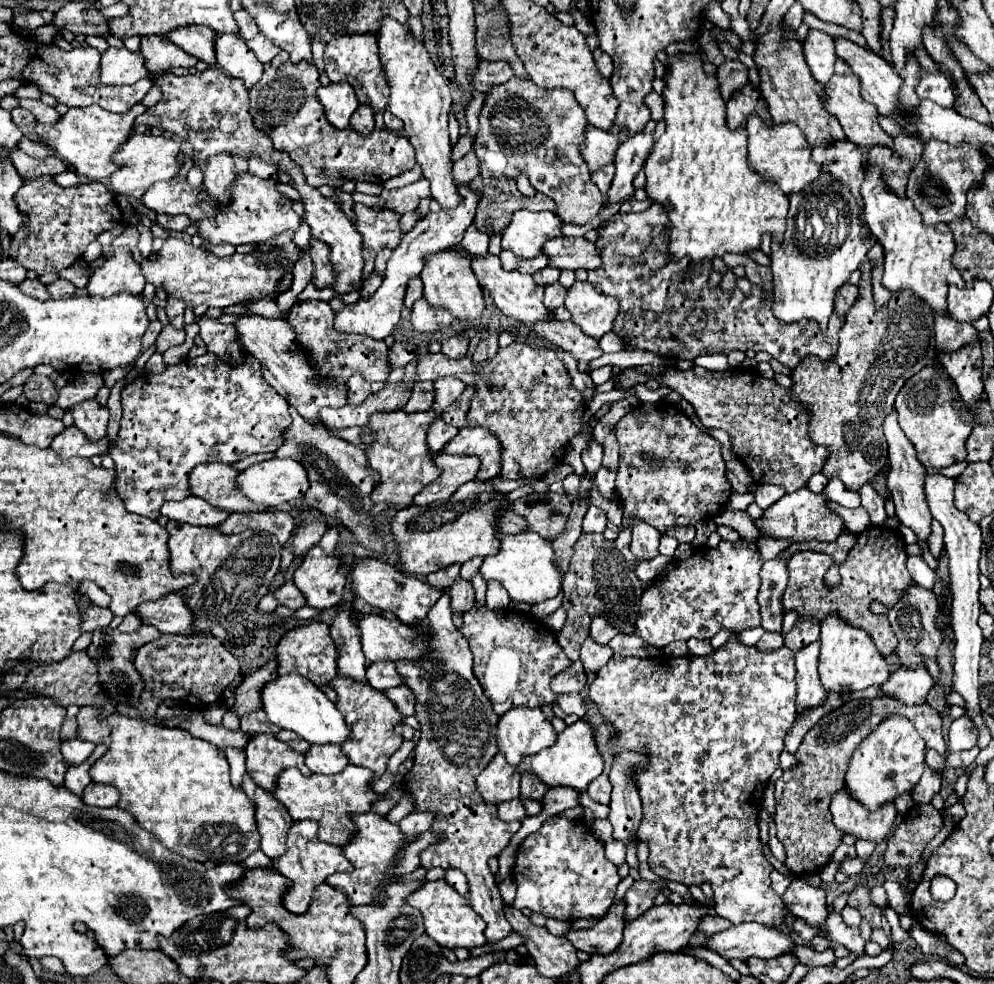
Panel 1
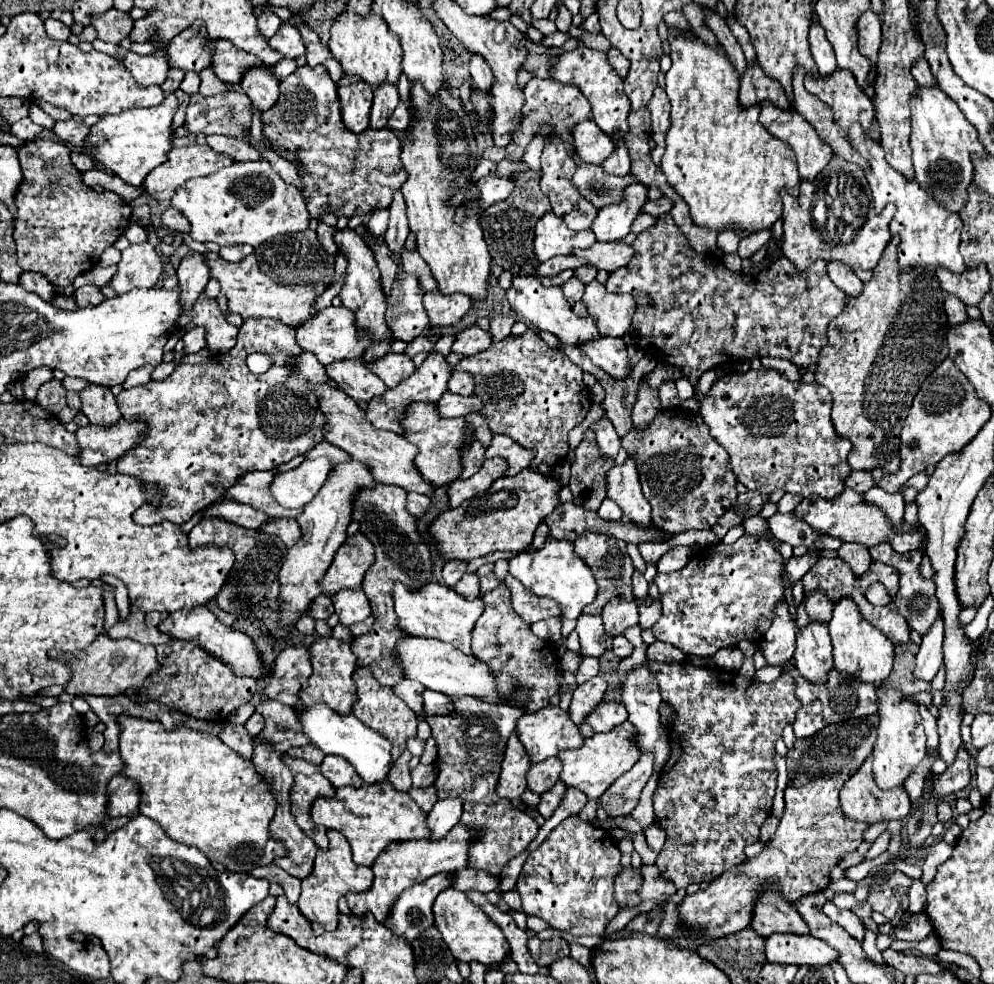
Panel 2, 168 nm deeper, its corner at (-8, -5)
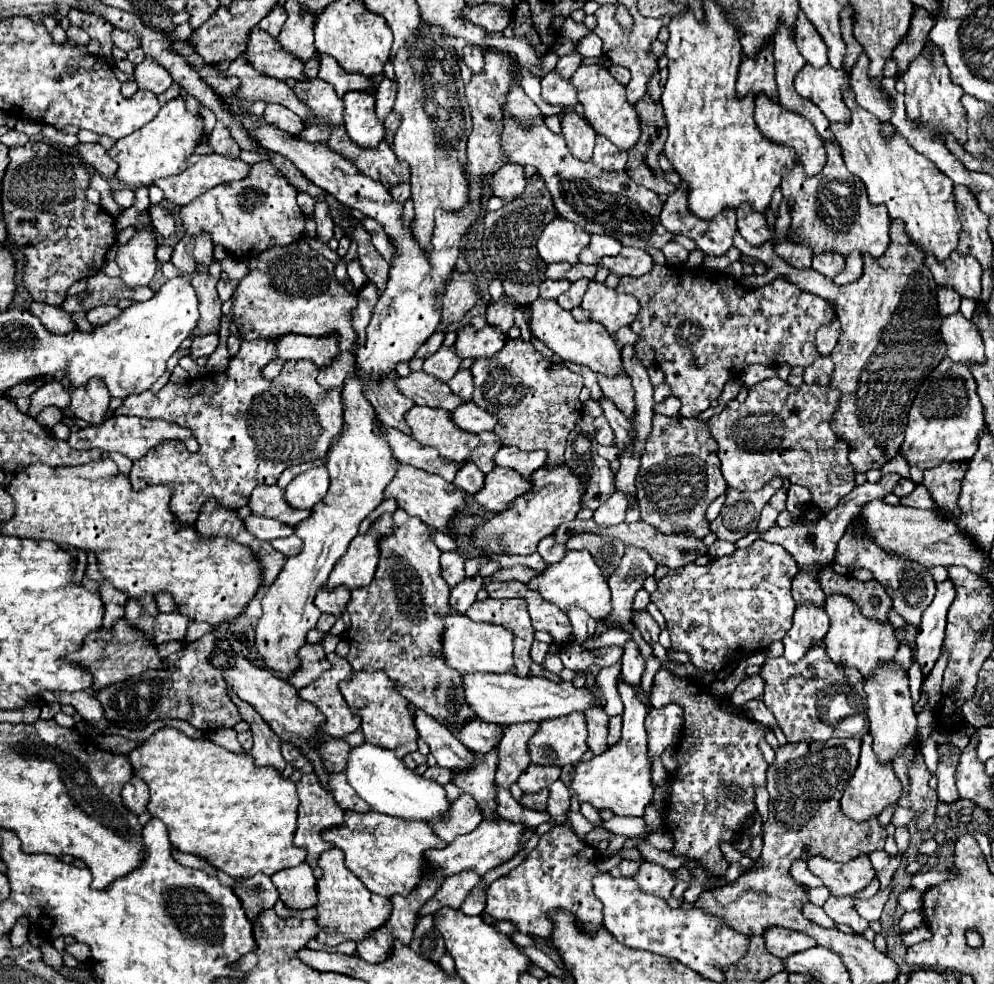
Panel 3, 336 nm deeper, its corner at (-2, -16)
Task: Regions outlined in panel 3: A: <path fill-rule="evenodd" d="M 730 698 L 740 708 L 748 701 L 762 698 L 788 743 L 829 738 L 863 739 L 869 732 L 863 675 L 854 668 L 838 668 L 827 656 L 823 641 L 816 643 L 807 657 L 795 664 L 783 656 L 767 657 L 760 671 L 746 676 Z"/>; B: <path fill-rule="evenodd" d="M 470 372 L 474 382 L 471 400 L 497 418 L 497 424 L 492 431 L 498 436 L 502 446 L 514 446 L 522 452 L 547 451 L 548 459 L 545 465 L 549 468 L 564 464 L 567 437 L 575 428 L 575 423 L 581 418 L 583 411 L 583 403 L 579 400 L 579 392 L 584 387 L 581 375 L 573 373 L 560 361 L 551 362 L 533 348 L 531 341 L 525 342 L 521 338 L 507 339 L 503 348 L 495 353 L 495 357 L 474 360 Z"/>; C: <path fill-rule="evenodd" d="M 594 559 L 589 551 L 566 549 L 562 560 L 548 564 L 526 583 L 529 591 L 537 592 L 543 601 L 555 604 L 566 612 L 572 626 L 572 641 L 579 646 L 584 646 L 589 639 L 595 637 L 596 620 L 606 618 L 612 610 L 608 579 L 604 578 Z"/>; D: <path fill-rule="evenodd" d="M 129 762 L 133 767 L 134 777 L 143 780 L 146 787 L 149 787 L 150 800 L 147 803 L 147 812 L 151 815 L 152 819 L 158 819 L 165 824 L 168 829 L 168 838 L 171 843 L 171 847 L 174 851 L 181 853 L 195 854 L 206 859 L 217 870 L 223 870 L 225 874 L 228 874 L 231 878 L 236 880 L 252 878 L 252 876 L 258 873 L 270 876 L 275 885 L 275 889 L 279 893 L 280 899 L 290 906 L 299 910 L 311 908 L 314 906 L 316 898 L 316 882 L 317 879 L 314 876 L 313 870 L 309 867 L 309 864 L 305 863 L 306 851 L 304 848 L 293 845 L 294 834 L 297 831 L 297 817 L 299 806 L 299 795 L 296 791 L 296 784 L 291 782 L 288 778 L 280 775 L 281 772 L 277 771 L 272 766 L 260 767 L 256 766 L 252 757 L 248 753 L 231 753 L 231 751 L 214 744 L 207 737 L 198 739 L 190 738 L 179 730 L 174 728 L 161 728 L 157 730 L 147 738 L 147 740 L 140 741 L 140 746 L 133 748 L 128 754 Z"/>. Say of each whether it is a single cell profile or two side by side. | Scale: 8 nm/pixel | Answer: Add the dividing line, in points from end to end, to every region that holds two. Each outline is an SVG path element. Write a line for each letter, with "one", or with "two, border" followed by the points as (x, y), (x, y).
A: two, border (760, 671), (765, 682), (761, 697)
B: one
C: two, border (566, 613), (571, 607), (575, 606), (588, 613), (595, 620)
D: two, border (304, 861), (280, 869), (270, 876)

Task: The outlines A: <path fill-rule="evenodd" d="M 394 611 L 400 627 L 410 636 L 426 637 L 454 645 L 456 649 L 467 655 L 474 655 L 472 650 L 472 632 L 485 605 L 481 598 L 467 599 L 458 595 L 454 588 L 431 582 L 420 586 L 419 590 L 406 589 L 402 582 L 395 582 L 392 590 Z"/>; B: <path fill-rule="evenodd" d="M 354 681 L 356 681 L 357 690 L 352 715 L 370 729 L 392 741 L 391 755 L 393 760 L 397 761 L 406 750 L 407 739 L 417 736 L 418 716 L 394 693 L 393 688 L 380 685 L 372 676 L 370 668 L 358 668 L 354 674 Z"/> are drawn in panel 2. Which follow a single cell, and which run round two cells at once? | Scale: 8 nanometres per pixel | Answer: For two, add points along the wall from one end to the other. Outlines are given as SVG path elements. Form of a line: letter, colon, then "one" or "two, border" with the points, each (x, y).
A: one
B: one

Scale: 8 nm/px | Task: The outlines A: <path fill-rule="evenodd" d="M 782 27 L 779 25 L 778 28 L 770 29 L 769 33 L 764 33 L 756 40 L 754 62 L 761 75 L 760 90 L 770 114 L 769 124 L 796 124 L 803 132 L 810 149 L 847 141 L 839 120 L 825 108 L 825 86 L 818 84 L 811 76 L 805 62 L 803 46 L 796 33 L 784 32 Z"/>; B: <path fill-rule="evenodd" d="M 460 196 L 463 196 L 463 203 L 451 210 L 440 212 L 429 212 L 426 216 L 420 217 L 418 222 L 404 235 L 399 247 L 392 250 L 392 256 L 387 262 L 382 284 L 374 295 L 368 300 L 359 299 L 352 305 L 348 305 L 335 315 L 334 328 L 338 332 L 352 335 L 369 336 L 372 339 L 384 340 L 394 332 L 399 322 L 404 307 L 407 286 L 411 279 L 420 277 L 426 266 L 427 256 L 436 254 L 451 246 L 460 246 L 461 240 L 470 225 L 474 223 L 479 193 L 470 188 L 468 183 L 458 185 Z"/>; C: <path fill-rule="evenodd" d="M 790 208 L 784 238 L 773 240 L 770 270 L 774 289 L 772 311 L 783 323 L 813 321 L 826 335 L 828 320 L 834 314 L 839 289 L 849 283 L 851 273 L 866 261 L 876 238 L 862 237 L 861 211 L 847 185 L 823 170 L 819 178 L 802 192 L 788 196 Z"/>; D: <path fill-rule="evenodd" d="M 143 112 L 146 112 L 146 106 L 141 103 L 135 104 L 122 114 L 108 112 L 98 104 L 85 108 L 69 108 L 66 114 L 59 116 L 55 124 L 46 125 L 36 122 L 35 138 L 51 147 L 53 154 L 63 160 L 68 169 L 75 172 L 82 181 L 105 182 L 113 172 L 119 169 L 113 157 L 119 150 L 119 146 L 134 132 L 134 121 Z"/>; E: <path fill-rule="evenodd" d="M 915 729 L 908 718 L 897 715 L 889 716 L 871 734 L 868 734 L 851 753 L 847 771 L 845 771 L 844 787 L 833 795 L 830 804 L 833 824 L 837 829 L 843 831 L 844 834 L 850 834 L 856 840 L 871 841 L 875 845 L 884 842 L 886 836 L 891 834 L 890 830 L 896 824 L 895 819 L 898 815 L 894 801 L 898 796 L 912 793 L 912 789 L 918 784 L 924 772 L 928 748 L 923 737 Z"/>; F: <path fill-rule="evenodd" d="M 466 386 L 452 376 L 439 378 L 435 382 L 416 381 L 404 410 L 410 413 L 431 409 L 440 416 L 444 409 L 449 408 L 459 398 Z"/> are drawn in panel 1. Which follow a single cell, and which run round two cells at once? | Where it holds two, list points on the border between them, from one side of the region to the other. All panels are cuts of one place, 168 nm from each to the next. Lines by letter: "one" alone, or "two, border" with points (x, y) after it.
A: one
B: one
C: one
D: one
E: two, border (844, 786), (846, 791), (867, 810), (876, 810), (886, 801), (893, 802)
F: two, border (434, 382), (433, 395), (431, 408)

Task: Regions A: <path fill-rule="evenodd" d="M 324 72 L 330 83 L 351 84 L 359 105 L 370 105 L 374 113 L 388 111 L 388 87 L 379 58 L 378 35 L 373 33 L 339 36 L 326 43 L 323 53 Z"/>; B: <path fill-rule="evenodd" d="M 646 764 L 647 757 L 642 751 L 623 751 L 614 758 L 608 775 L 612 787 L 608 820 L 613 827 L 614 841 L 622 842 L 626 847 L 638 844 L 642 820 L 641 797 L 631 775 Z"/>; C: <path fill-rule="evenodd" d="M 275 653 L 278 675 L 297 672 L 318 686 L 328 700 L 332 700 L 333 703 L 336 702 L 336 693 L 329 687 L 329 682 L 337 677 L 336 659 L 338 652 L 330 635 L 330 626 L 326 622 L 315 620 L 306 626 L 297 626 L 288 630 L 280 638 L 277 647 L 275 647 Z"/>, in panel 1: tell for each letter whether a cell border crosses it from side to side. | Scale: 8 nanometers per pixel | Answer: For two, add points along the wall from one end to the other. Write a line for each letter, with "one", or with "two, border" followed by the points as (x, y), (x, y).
A: one
B: one
C: one

